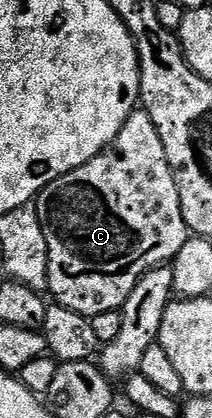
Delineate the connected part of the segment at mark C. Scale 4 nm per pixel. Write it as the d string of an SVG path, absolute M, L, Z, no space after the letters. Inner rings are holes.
M137 110L130 114L128 121L118 130L114 142L110 142L90 162L70 170L70 174L62 174L54 182L50 182L40 191L36 197L38 218L41 220L42 231L46 236L46 246L49 247L48 289L51 299L55 303L66 306L66 310L74 310L86 317L106 314L107 312L119 312L124 307L126 298L138 286L140 279L152 268L167 265L186 246L190 239L190 233L186 226L186 218L182 218L182 198L178 198L178 182L174 182L174 174L170 170L170 162L166 158L166 146L162 146L162 137L158 135L158 126L150 118L150 114L143 110Z

